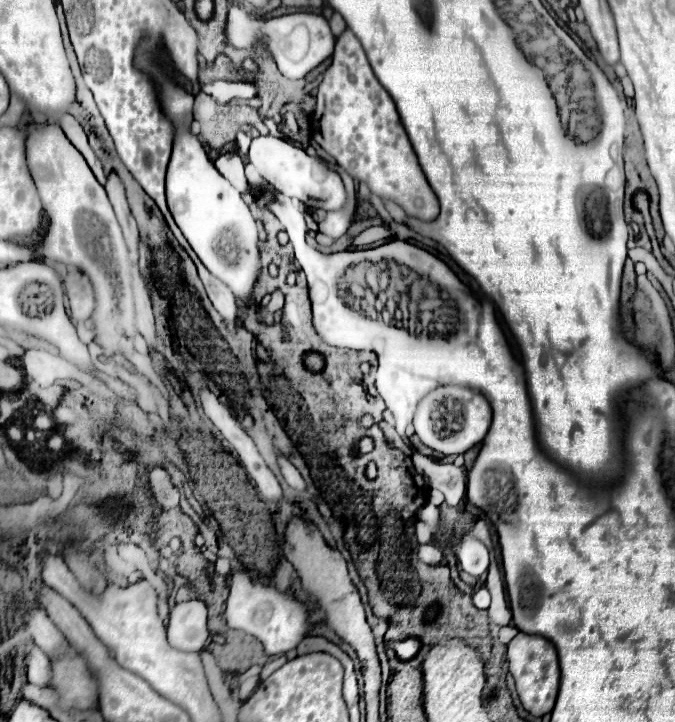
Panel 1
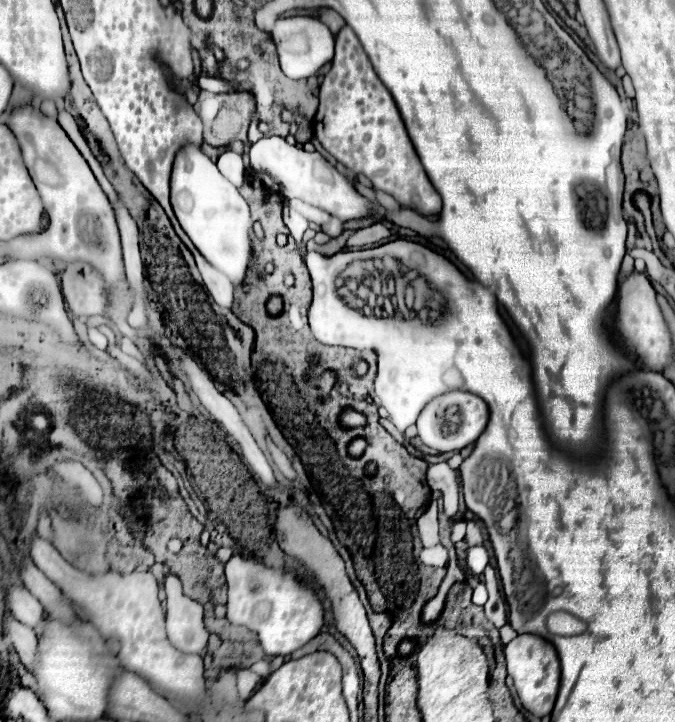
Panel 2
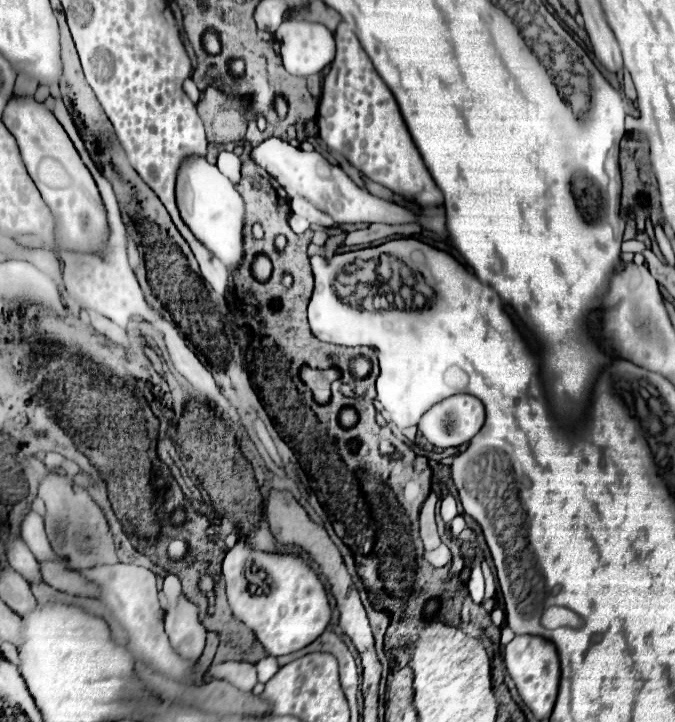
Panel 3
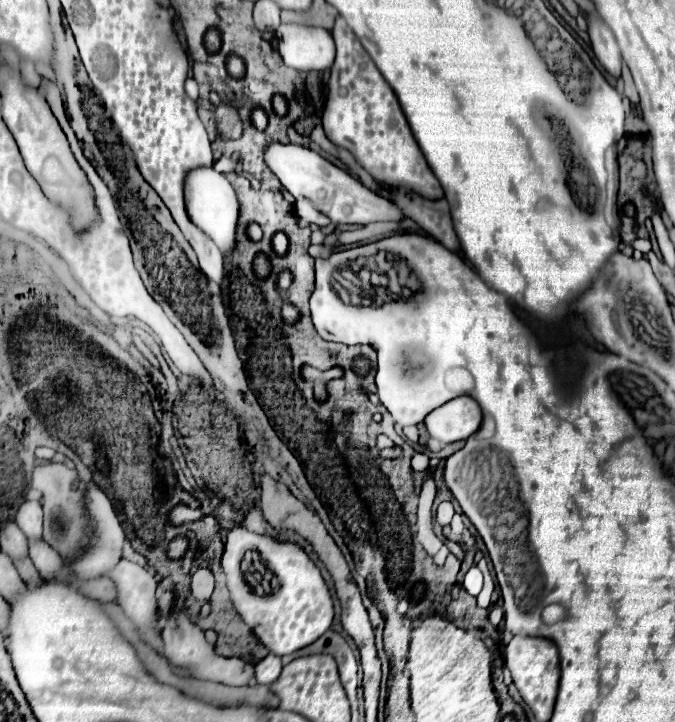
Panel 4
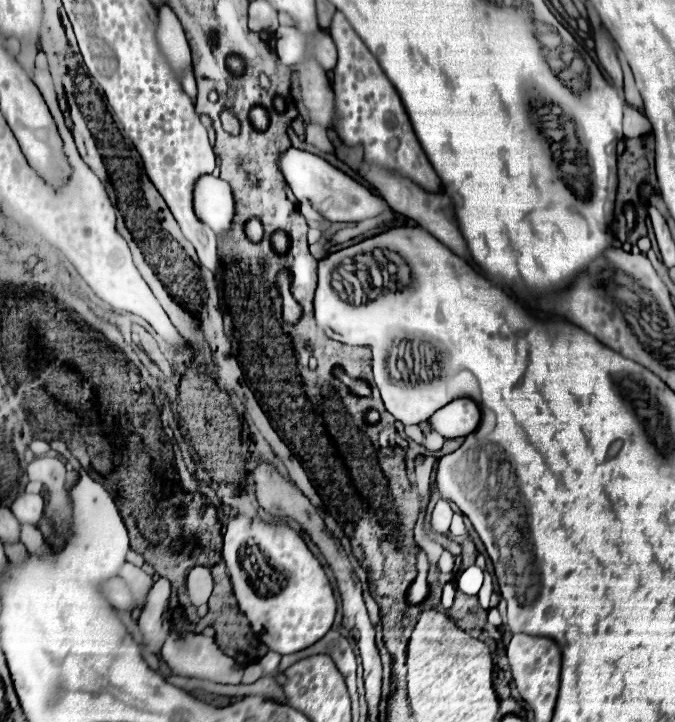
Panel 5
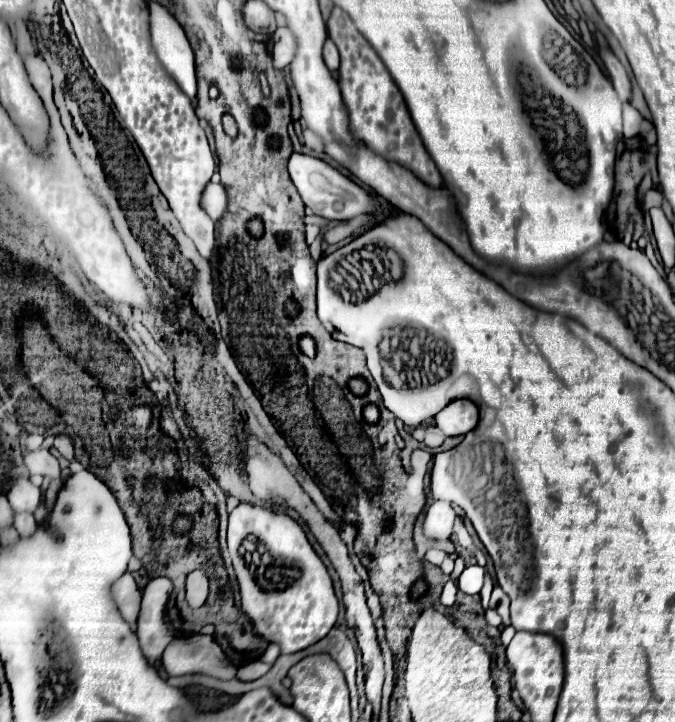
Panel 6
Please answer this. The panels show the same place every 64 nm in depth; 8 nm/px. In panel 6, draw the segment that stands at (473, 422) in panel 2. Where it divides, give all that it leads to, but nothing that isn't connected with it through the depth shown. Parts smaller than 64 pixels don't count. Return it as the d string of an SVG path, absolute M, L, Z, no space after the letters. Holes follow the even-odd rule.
M454 400L444 410L440 410L434 420L444 436L468 434L478 424L478 408L470 400Z

